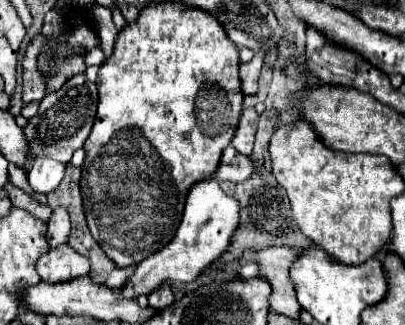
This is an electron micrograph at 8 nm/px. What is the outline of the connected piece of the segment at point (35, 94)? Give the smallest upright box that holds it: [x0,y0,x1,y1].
[24,36,46,104]

